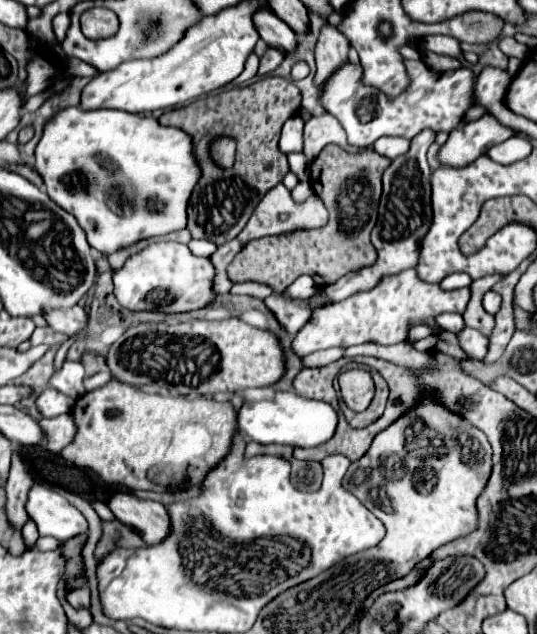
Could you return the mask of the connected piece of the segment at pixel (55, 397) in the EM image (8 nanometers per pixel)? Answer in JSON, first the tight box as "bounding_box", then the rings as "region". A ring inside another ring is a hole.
{"bounding_box":[36,389,74,417],"region":[[[44,389],[38,397],[36,397],[36,409],[40,411],[42,417],[58,417],[64,413],[70,413],[74,407],[74,399],[66,397],[64,393],[56,391],[56,389]]]}

